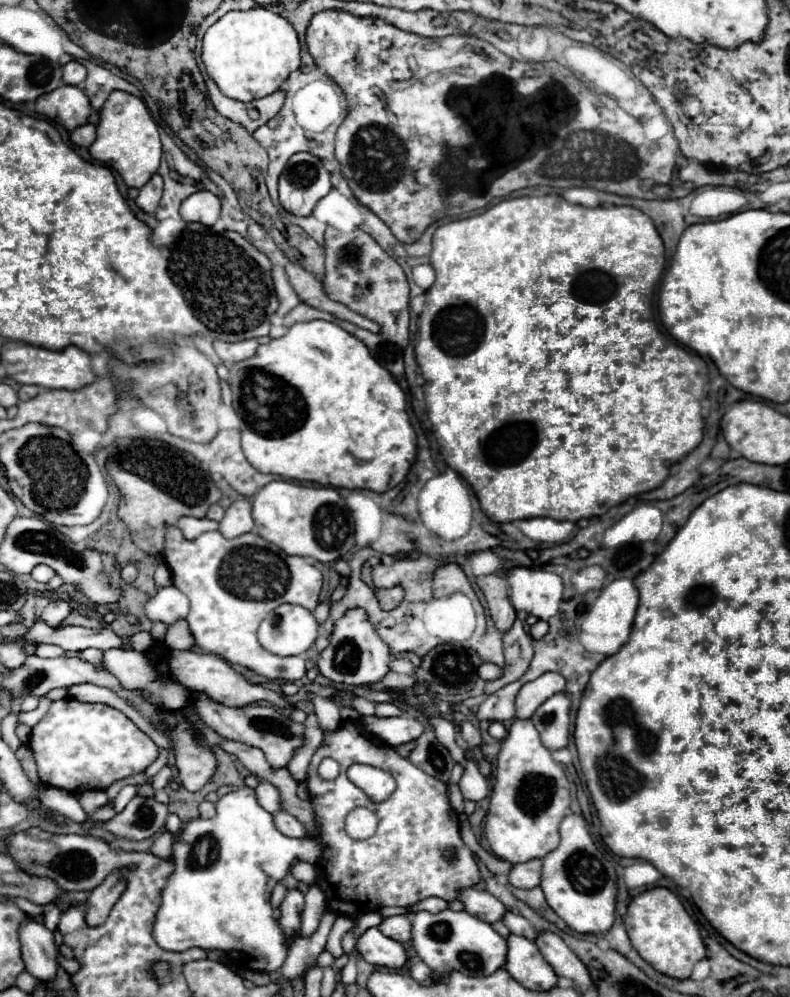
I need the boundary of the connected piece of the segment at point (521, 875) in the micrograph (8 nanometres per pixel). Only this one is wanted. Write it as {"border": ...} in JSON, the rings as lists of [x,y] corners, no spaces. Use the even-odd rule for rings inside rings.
{"border":[[[532,859],[528,863],[514,865],[512,873],[508,875],[508,881],[510,885],[520,889],[532,889],[540,883],[540,873],[542,873],[542,859]]]}

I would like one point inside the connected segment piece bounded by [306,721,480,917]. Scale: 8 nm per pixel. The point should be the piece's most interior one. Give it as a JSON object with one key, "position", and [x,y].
{"position":[401,864]}

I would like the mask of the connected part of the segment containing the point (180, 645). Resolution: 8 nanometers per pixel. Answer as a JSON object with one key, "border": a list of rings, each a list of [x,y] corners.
{"border":[[[178,619],[168,627],[164,641],[170,649],[176,649],[176,651],[192,651],[192,647],[196,645],[188,629],[188,623],[184,619]]]}

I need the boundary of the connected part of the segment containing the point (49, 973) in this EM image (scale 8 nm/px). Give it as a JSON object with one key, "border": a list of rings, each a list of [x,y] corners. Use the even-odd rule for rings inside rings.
{"border":[[[26,915],[18,929],[22,961],[26,971],[40,981],[48,981],[56,975],[58,965],[58,949],[54,945],[52,931],[48,931],[42,923]]]}

